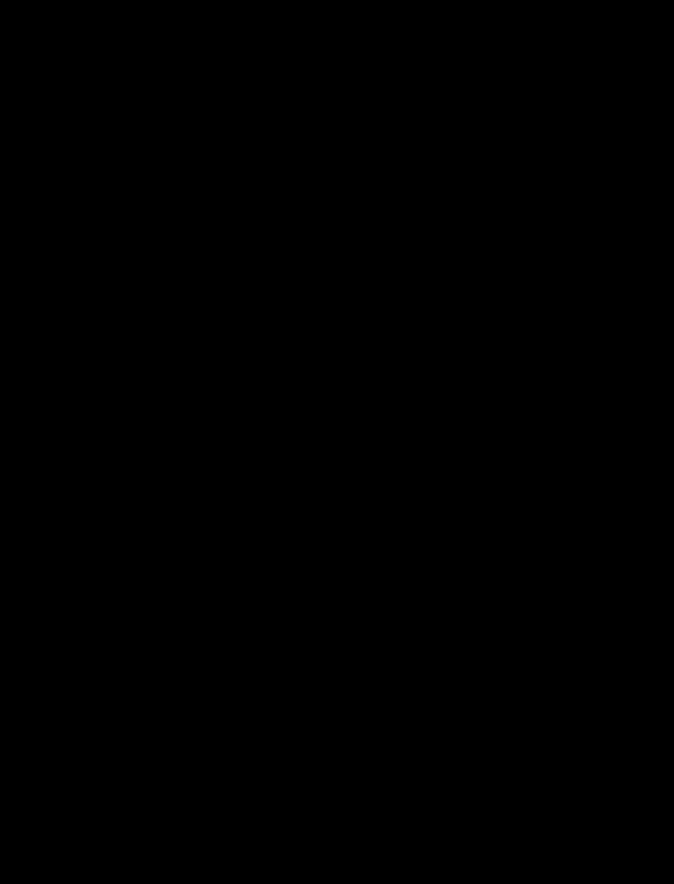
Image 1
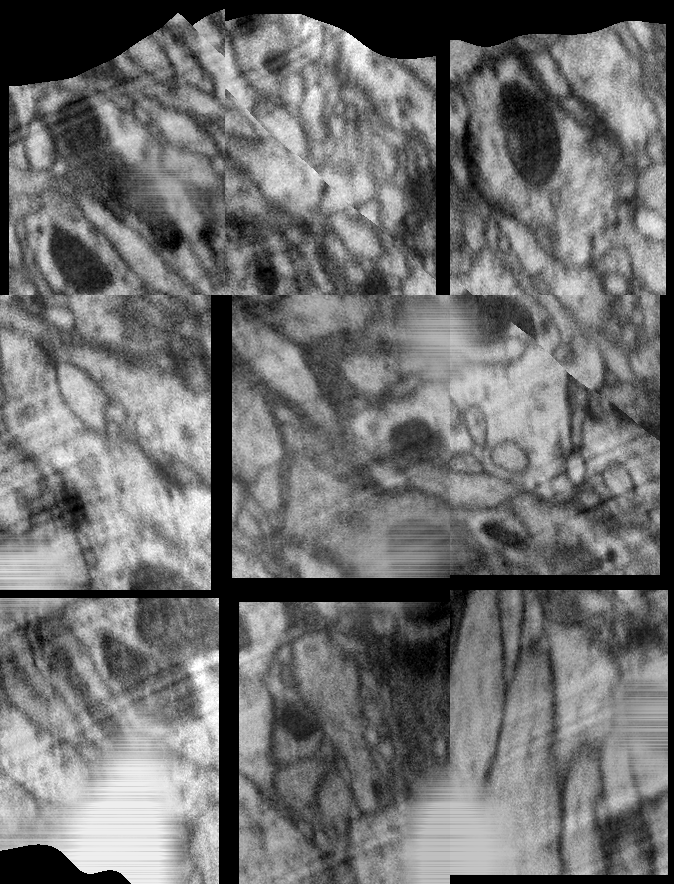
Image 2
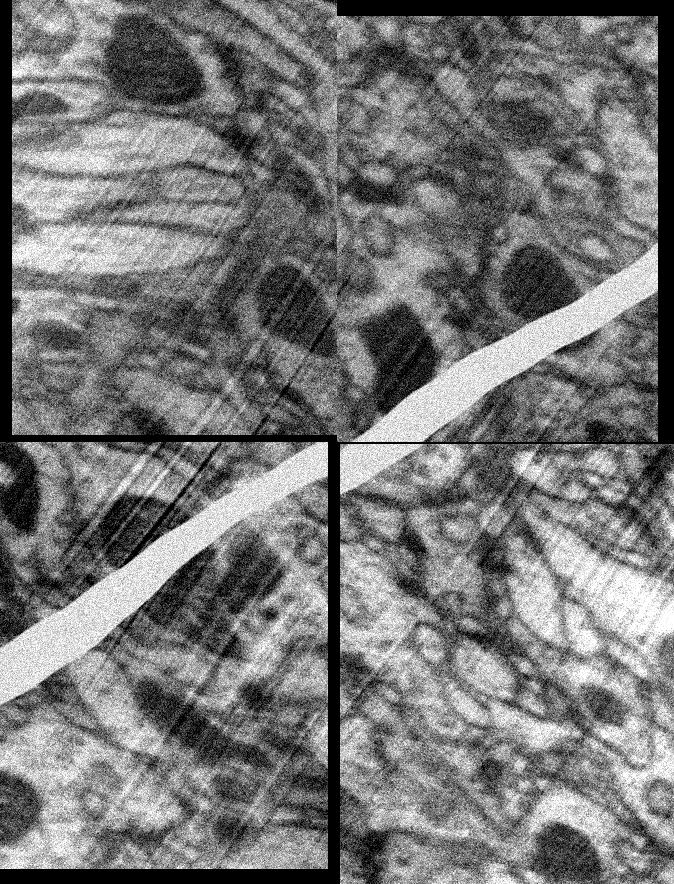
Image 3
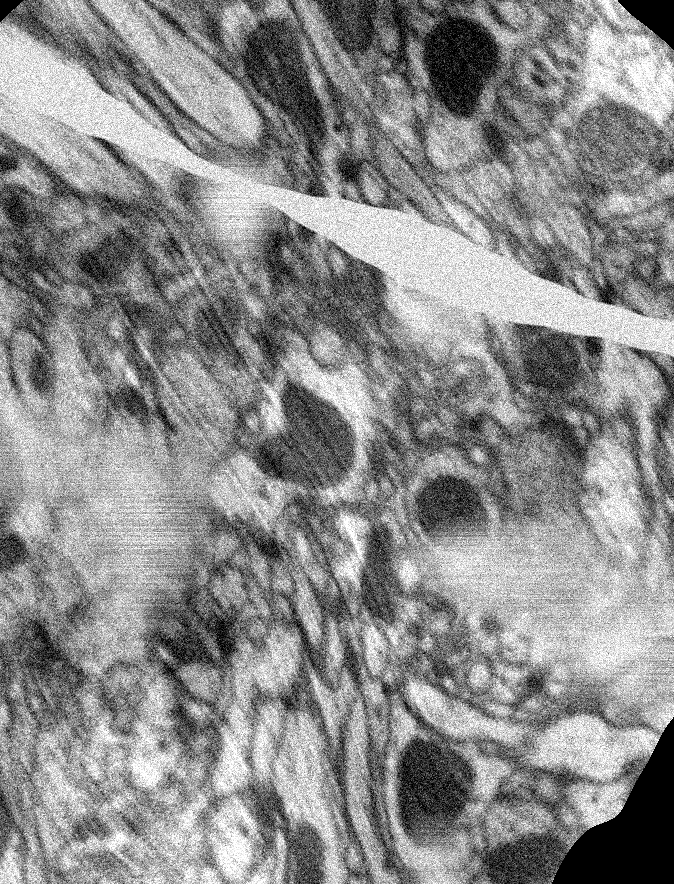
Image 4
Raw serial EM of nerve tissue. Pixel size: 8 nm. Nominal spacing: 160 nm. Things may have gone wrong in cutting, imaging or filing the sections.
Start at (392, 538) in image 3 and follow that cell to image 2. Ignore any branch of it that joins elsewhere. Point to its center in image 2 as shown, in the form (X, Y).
(265, 490)

